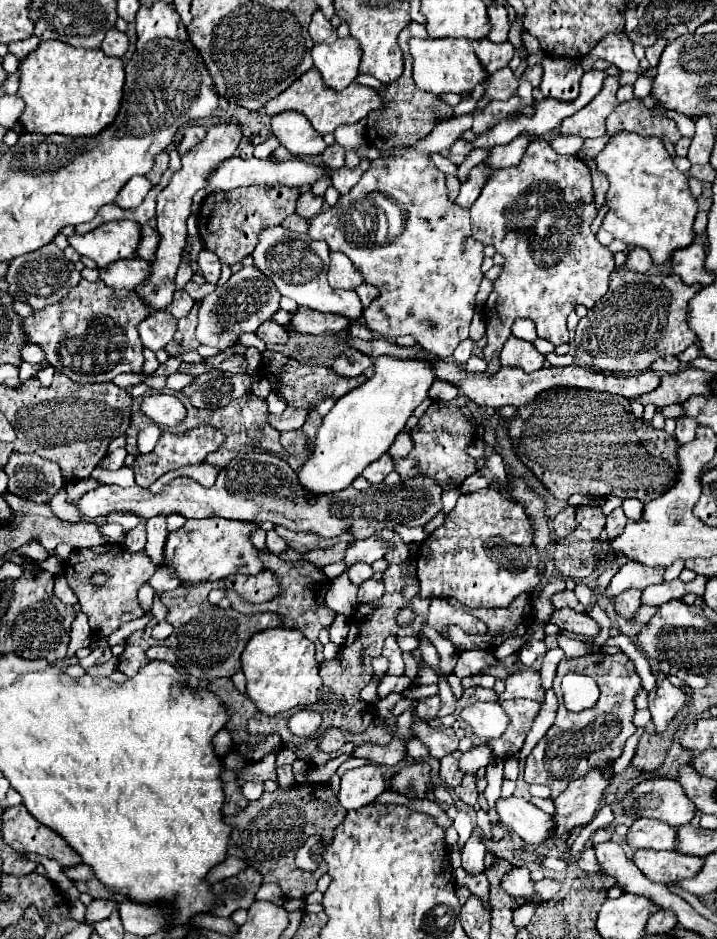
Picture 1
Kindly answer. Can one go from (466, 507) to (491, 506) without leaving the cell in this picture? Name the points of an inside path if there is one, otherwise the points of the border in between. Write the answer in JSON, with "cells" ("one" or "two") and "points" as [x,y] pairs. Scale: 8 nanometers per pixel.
{"cells":"one","points":[[479,507]]}

